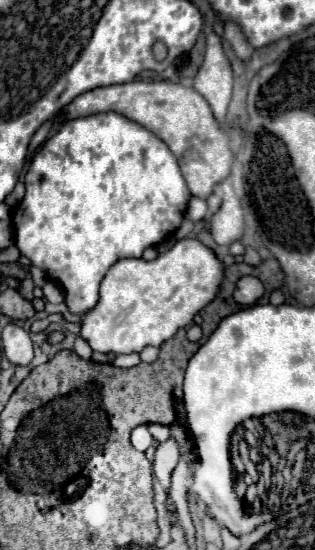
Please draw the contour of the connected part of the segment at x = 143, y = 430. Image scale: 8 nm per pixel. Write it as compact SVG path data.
M138 426L138 428L132 430L132 446L134 446L136 450L146 452L152 444L154 444L154 438L152 438L152 434L148 432L146 426Z

